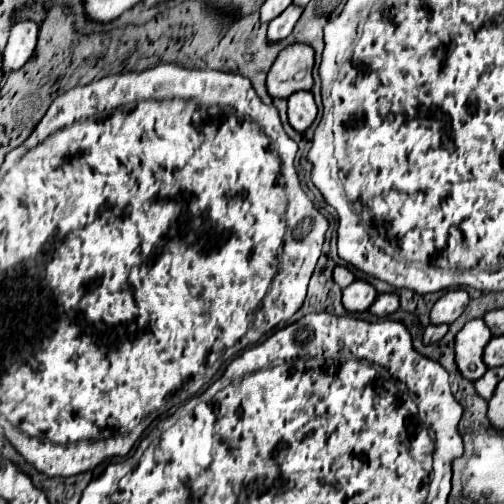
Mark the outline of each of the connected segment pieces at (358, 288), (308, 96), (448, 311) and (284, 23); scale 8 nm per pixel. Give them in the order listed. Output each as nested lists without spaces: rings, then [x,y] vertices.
[[[355,280],[343,290],[343,306],[347,312],[365,312],[375,302],[377,290],[363,280]]]
[[[297,92],[289,98],[289,124],[299,132],[305,134],[305,130],[313,124],[315,116],[317,116],[317,106],[313,100],[311,92]]]
[[[465,290],[445,292],[431,310],[431,324],[451,324],[455,322],[465,306],[469,304],[469,294]]]
[[[291,4],[289,8],[285,8],[285,12],[281,12],[281,16],[277,16],[275,20],[269,22],[267,38],[269,38],[271,42],[281,42],[281,40],[285,40],[285,38],[293,32],[293,28],[295,28],[295,24],[297,24],[301,12],[303,12],[303,10],[301,10],[299,6],[293,6],[293,4]]]

